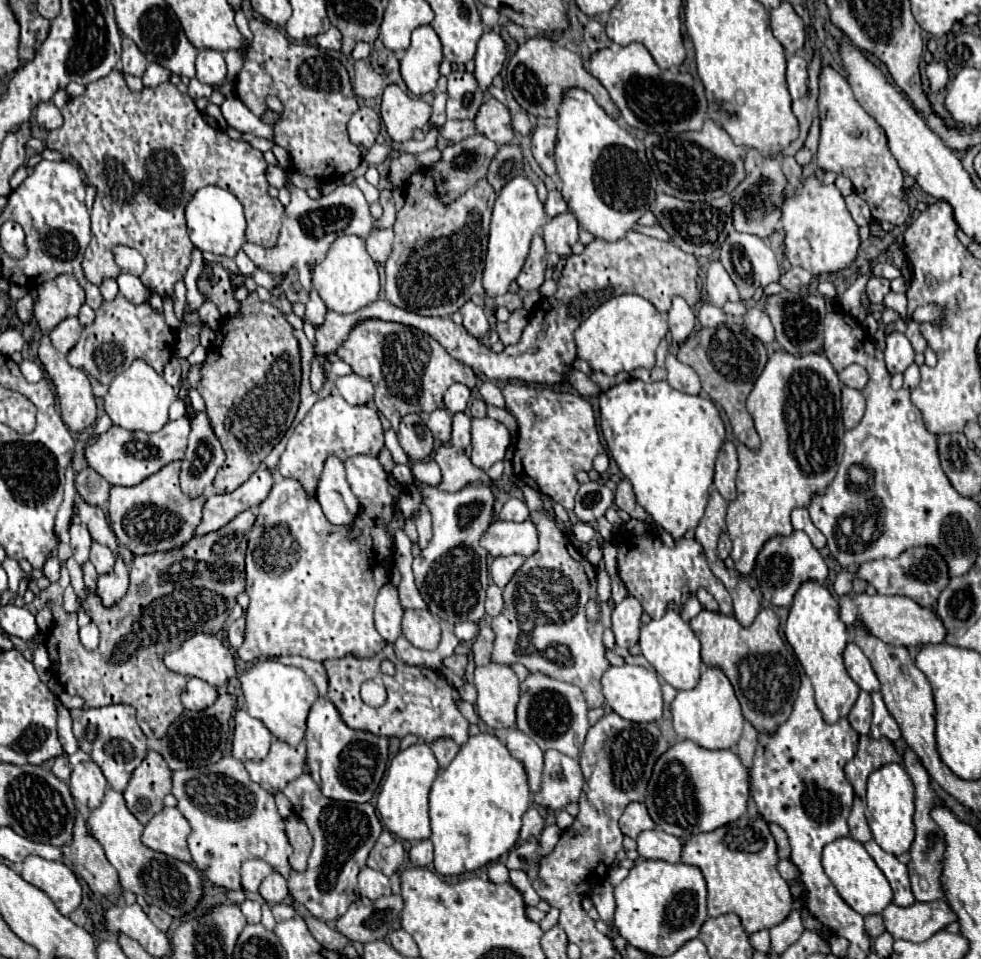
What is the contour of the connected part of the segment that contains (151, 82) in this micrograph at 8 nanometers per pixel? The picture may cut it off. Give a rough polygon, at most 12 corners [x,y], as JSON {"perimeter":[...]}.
{"perimeter":[[150,63],[142,75],[146,87],[166,83],[170,71]]}

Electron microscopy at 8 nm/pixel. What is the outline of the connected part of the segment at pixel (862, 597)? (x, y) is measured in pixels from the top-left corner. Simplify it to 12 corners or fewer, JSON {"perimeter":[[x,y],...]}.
{"perimeter":[[846,593],[840,621],[894,645],[940,643],[930,609],[908,597]]}

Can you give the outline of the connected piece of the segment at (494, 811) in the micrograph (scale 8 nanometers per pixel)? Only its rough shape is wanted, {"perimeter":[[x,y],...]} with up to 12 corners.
{"perimeter":[[496,735],[470,737],[430,789],[434,871],[518,841],[530,789]]}

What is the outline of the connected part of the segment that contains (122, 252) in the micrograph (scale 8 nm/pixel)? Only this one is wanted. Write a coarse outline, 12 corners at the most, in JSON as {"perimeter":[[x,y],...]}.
{"perimeter":[[122,245],[112,251],[121,274],[142,275],[144,259]]}

